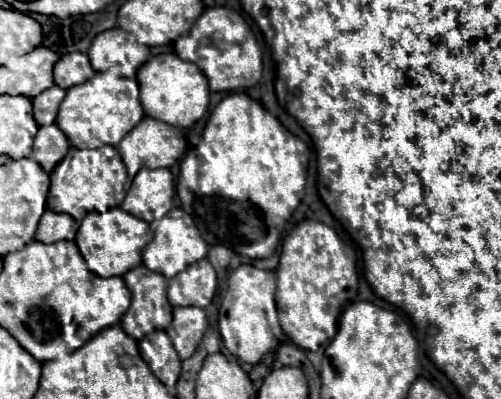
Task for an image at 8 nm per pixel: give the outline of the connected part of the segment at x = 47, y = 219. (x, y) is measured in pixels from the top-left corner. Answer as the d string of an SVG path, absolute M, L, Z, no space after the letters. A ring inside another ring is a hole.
M47 209L39 221L35 239L41 243L75 239L77 229L79 229L79 223L75 219L71 219L71 215L63 215L63 213L55 213L55 211Z

